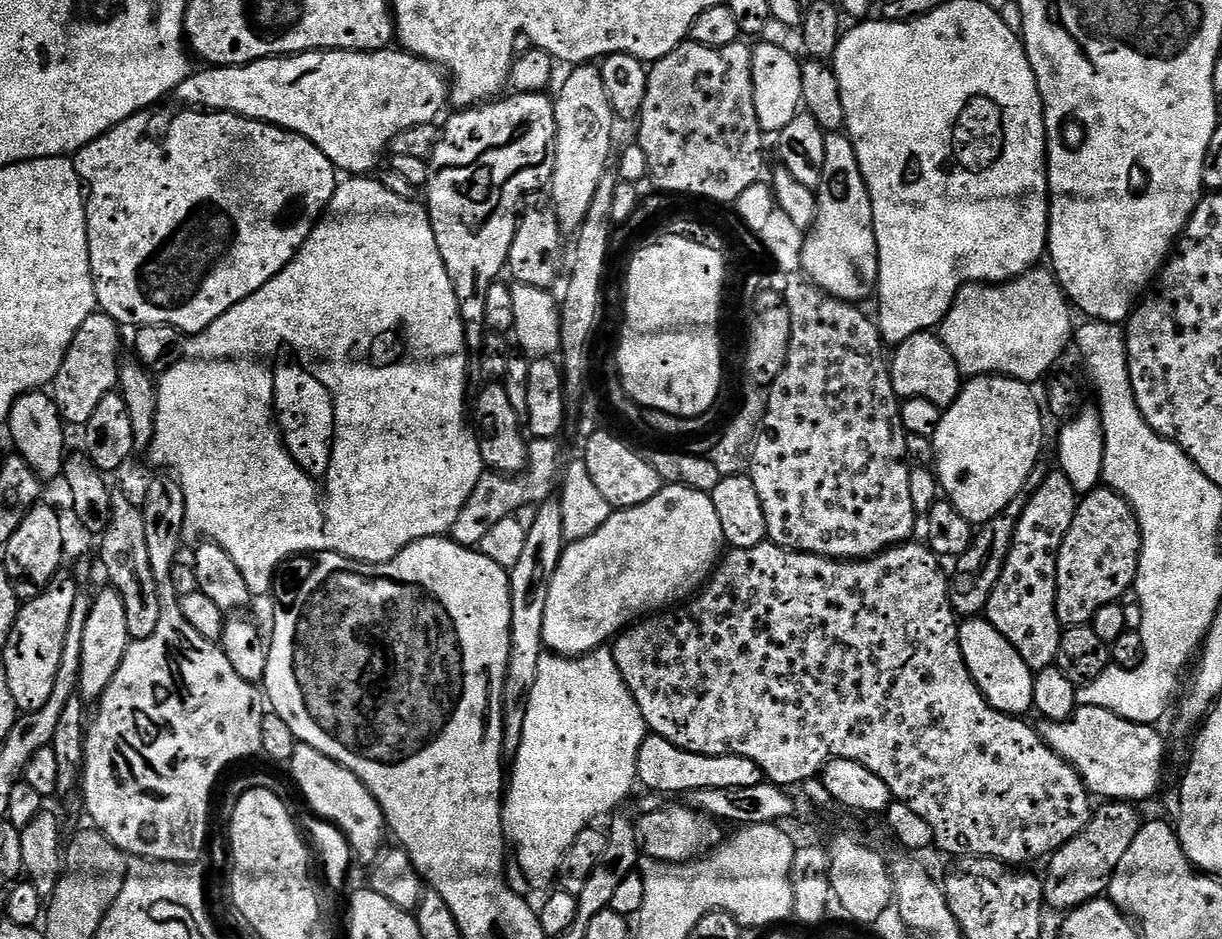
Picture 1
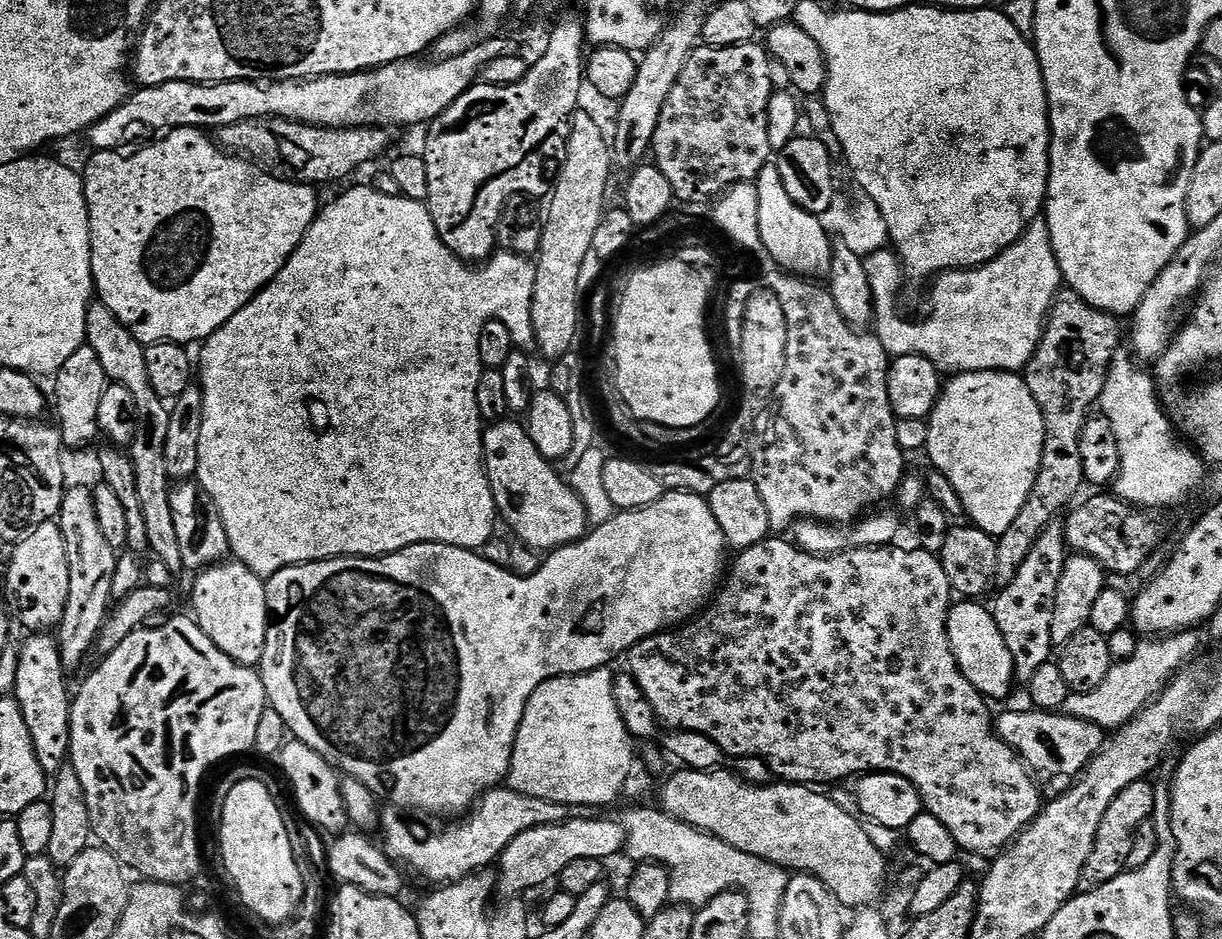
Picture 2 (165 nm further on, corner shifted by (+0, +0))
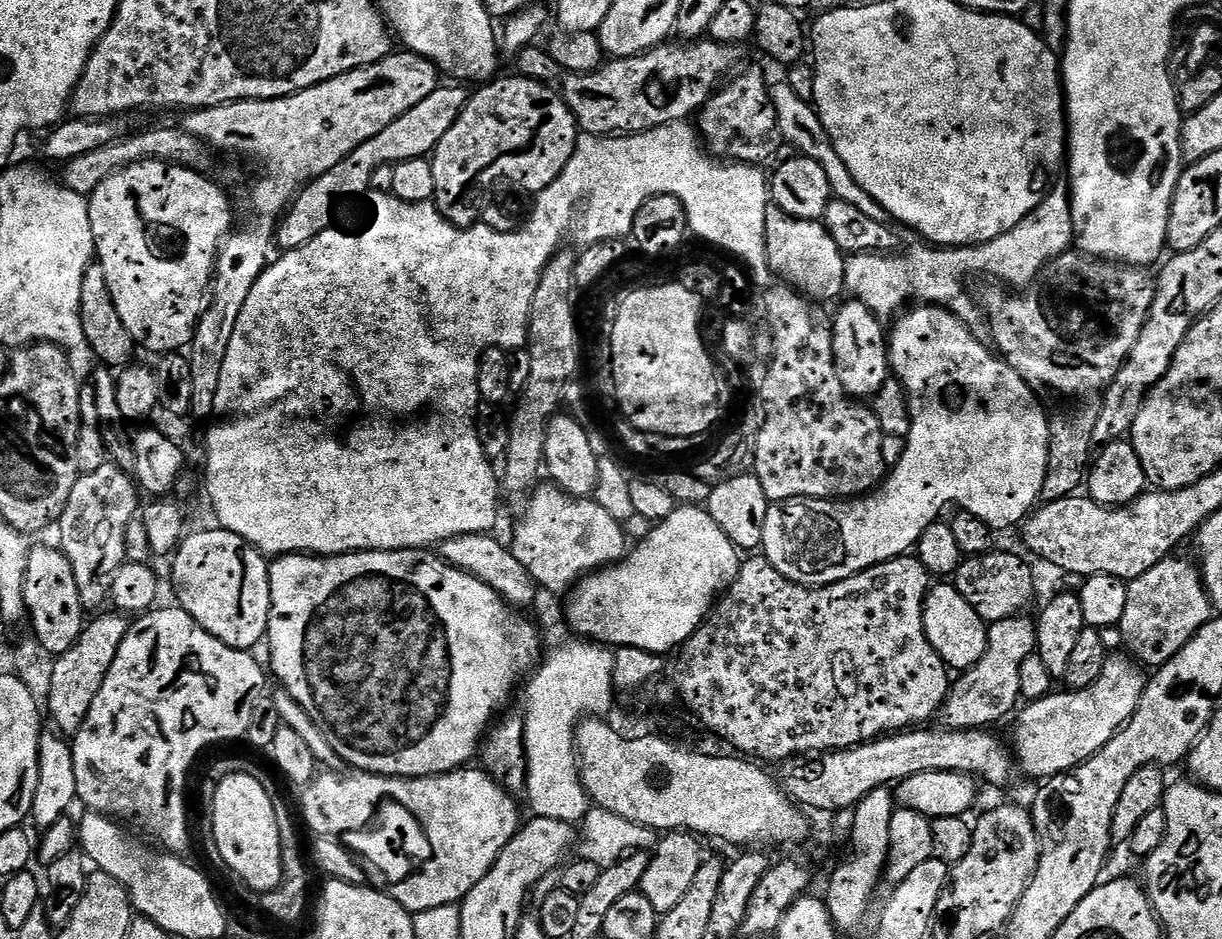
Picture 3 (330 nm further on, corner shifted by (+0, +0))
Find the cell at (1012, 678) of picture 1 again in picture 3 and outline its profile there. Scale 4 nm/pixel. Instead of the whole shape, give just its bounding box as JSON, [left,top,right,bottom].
[924,582,988,669]

